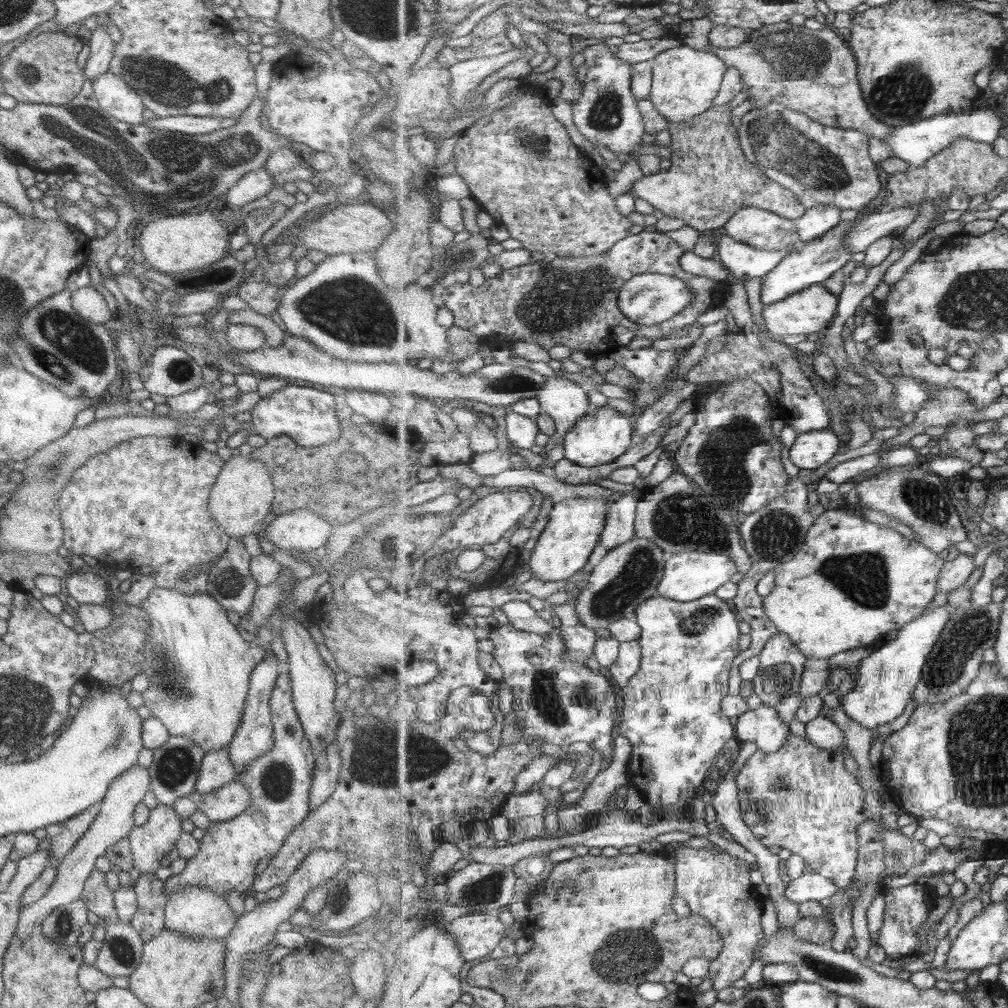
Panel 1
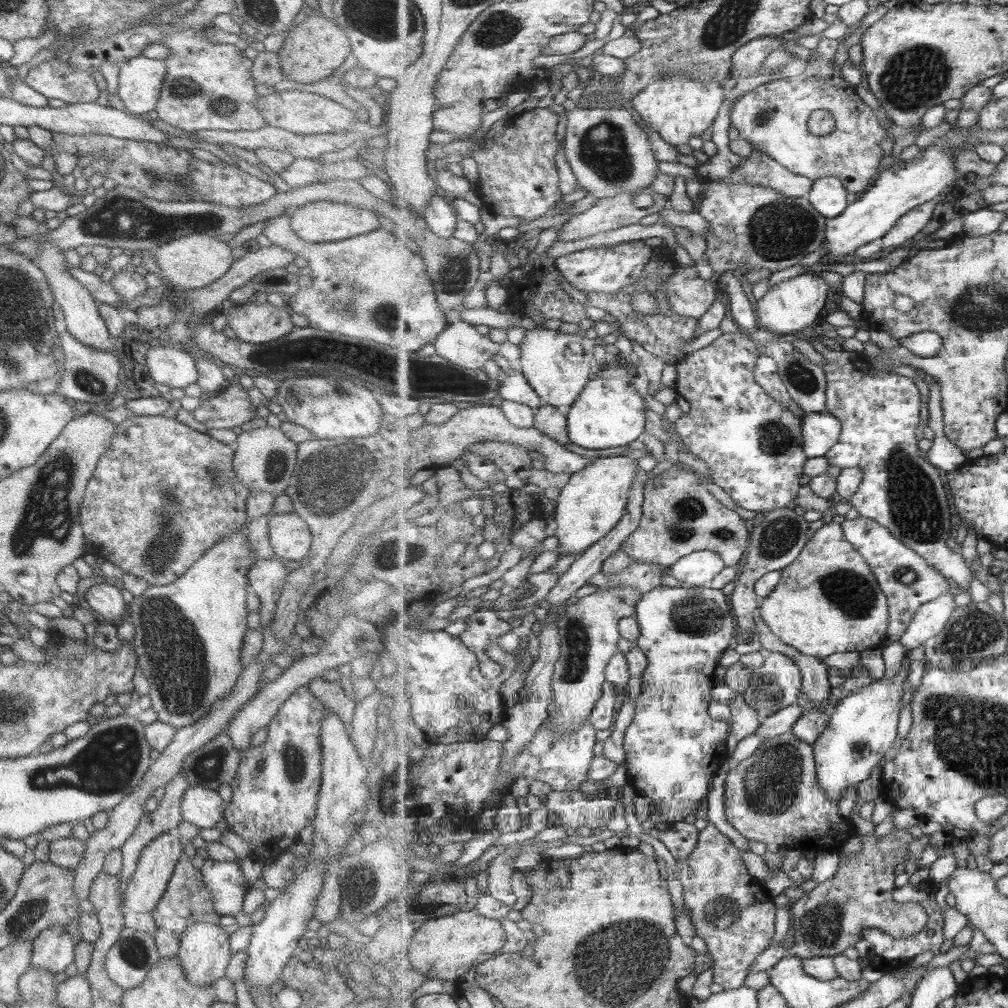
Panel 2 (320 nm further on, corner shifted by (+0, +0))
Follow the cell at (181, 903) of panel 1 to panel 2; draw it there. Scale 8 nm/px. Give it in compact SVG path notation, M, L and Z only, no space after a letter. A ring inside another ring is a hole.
M194 922L180 936L176 959L187 983L195 987L203 987L203 985L209 987L214 981L223 978L230 955L228 935L221 929L219 923Z

